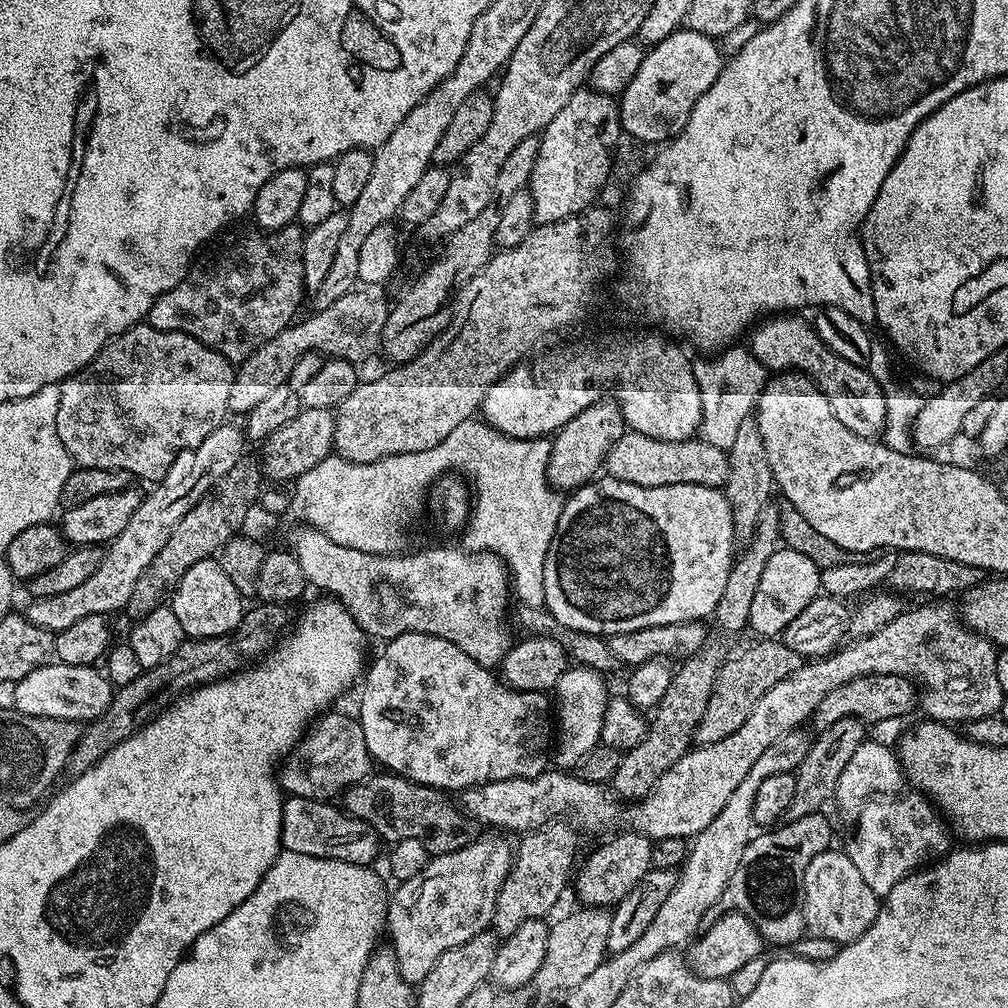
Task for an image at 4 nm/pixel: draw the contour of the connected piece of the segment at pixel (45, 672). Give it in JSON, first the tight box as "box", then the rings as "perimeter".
{"box":[14,658,106,716],"perimeter":[[[63,658],[42,662],[42,666],[34,666],[30,674],[21,676],[15,681],[14,703],[22,710],[50,716],[75,716],[91,713],[93,711],[91,708],[99,709],[106,700],[104,676],[99,672],[100,670],[94,664],[70,662]]]}

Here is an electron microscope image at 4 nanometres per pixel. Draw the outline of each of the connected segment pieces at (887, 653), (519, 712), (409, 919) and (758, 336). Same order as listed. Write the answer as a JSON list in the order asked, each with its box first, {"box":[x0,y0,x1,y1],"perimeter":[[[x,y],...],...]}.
[{"box":[627,602,1006,842],"perimeter":[[[924,602],[921,608],[909,607],[901,616],[894,618],[890,626],[878,630],[878,634],[870,634],[853,639],[852,644],[845,643],[843,646],[831,652],[829,656],[821,656],[811,662],[801,663],[798,670],[794,670],[778,686],[773,686],[758,698],[758,706],[750,710],[750,718],[730,734],[730,738],[722,738],[722,742],[713,744],[702,744],[693,747],[681,760],[674,762],[670,770],[662,776],[652,787],[651,792],[643,800],[633,803],[628,812],[627,827],[634,832],[641,832],[643,836],[649,836],[653,842],[657,840],[682,840],[694,838],[714,818],[718,818],[718,810],[726,806],[730,794],[746,778],[750,766],[758,762],[758,757],[772,745],[782,734],[797,731],[803,720],[811,721],[816,714],[818,702],[830,694],[830,690],[838,690],[838,686],[846,686],[859,676],[870,674],[894,674],[895,676],[907,676],[918,682],[919,696],[918,704],[923,715],[941,722],[967,722],[995,716],[999,713],[1006,694],[998,682],[998,648],[991,640],[979,636],[977,632],[967,627],[962,619],[961,613],[956,612],[948,605],[948,602]]]},{"box":[362,634,554,790],"perimeter":[[[410,634],[391,641],[387,647],[388,649],[381,656],[379,653],[372,669],[372,677],[368,679],[368,687],[362,693],[362,701],[364,700],[362,719],[368,731],[368,738],[377,754],[391,767],[393,764],[398,771],[405,772],[408,775],[405,777],[411,783],[429,784],[432,788],[463,790],[472,788],[476,784],[506,778],[534,778],[549,767],[550,745],[554,740],[554,716],[550,711],[549,697],[545,693],[520,692],[517,688],[508,687],[495,671],[482,667],[478,662],[474,662],[474,658],[470,658],[470,654],[466,654],[458,646],[442,638],[434,638],[426,634]]]},{"box":[383,835,514,986],"perimeter":[[[481,835],[472,843],[433,859],[426,870],[395,885],[383,935],[392,939],[390,947],[398,958],[398,970],[408,984],[419,986],[446,950],[470,942],[474,934],[491,925],[502,882],[506,882],[514,859],[513,845],[508,845],[503,835],[492,835],[496,836]]]},{"box":[750,314,887,438],"perimeter":[[[776,314],[751,329],[750,349],[760,363],[768,370],[782,372],[802,372],[830,398],[830,407],[838,414],[838,422],[854,430],[854,434],[876,438],[887,429],[887,398],[885,389],[868,372],[863,364],[846,362],[816,333],[815,327],[803,320],[800,314]]]}]

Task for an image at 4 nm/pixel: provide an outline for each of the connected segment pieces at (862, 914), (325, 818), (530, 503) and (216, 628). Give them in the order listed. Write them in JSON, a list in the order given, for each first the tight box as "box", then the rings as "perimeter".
[{"box":[804,848,881,946],"perimeter":[[[831,848],[810,860],[804,875],[804,926],[820,940],[833,940],[836,946],[858,939],[880,913],[881,897],[866,886],[858,866],[847,851]]]},{"box":[284,794,379,867],"perimeter":[[[299,794],[291,795],[284,811],[284,849],[318,858],[334,858],[347,864],[369,867],[378,850],[379,833],[369,821],[340,814],[337,805],[320,803]]]},{"box":[450,418,564,608],"perimeter":[[[473,418],[462,422],[462,426],[454,426],[450,437],[450,445],[452,444],[452,464],[451,471],[459,474],[470,485],[471,500],[470,500],[470,515],[468,523],[462,529],[464,535],[463,547],[470,552],[492,552],[498,559],[504,561],[504,564],[510,573],[510,588],[520,599],[519,603],[525,608],[542,608],[544,607],[544,595],[546,594],[546,586],[542,586],[542,578],[544,577],[544,567],[546,566],[546,554],[550,550],[550,542],[556,533],[558,526],[558,518],[564,509],[564,500],[561,493],[553,488],[548,482],[548,463],[550,462],[550,450],[552,449],[551,439],[541,438],[539,440],[515,440],[509,436],[504,436],[496,428],[489,427],[484,423],[483,419]]]},{"box":[170,555,242,636],"perimeter":[[[215,555],[202,558],[182,574],[178,586],[170,597],[170,607],[182,618],[182,626],[186,626],[189,636],[209,636],[222,634],[230,630],[242,619],[240,612],[241,589],[230,582],[226,570],[216,560]]]}]

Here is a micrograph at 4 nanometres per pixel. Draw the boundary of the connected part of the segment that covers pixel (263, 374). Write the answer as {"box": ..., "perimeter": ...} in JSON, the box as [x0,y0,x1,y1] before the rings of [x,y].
{"box":[225,290,388,414],"perimeter":[[[353,290],[312,320],[291,323],[274,338],[262,342],[254,354],[246,354],[246,358],[235,361],[230,386],[226,388],[225,409],[232,414],[255,410],[266,394],[288,380],[296,360],[310,351],[317,351],[324,356],[343,356],[359,364],[366,358],[371,359],[380,342],[387,313],[388,307],[379,297]]]}

